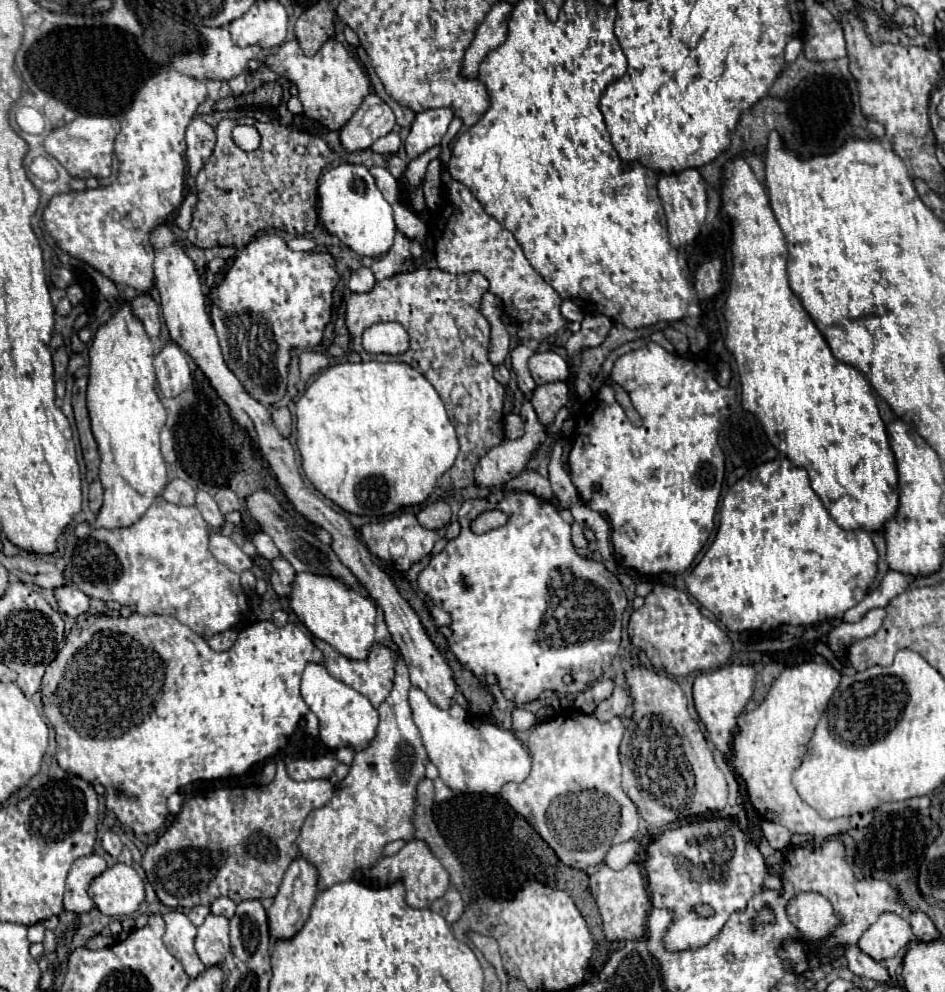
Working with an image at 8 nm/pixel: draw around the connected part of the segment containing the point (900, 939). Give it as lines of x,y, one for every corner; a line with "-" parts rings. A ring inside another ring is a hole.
883,913
879,921
863,933
859,939
859,949
871,959
883,961
905,949
911,941
911,935
911,925
903,917
895,913

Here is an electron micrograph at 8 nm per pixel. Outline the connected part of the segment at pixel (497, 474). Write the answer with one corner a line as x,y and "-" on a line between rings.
525,399
521,405
521,419
525,419
525,435
519,439
505,439
501,445
487,451
475,467
475,481
481,487
495,487
517,477
531,453
545,441
545,427
537,421
531,401

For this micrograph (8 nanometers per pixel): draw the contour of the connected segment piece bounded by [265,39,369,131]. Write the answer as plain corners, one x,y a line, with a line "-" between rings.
327,39
323,47
311,57
301,51
297,41
287,41
275,53
267,55
265,63
271,71
297,85
303,113
327,129
341,129
341,125
349,121
349,117
359,109
361,101
369,95
369,79
365,71
357,59
335,39

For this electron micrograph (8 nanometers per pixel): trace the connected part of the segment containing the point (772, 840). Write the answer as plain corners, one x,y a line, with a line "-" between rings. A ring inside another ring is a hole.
763,821
761,829
763,829
763,835
767,837
767,841
773,849
783,849
791,841
791,835
789,835
789,831
785,831
783,825
777,825
773,821

